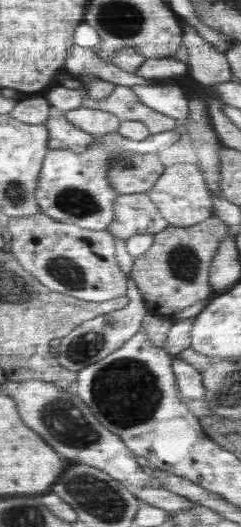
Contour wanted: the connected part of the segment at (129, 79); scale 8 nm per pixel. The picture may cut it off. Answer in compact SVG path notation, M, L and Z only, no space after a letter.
M76 44L68 51L64 69L69 75L87 73L88 75L95 75L104 81L114 83L116 86L174 84L172 83L172 78L146 79L145 77L138 77L134 72L122 71L112 62L99 58L91 49L80 47Z

